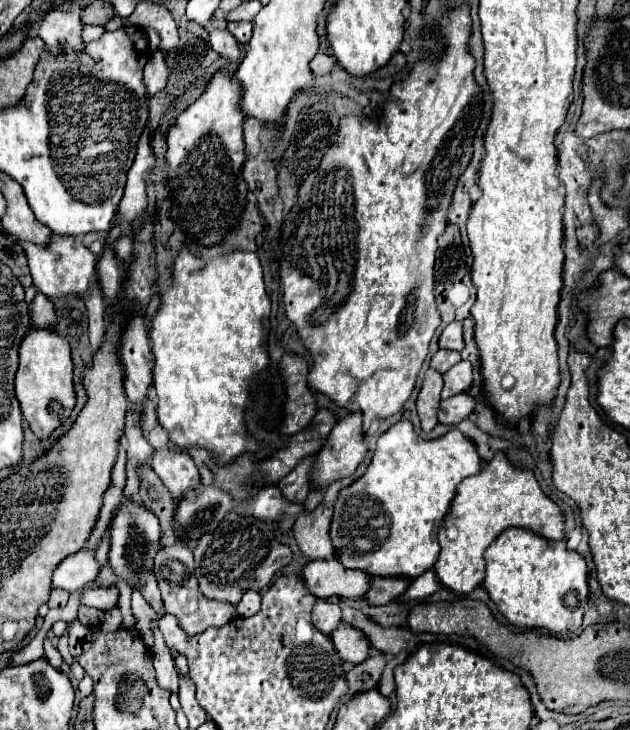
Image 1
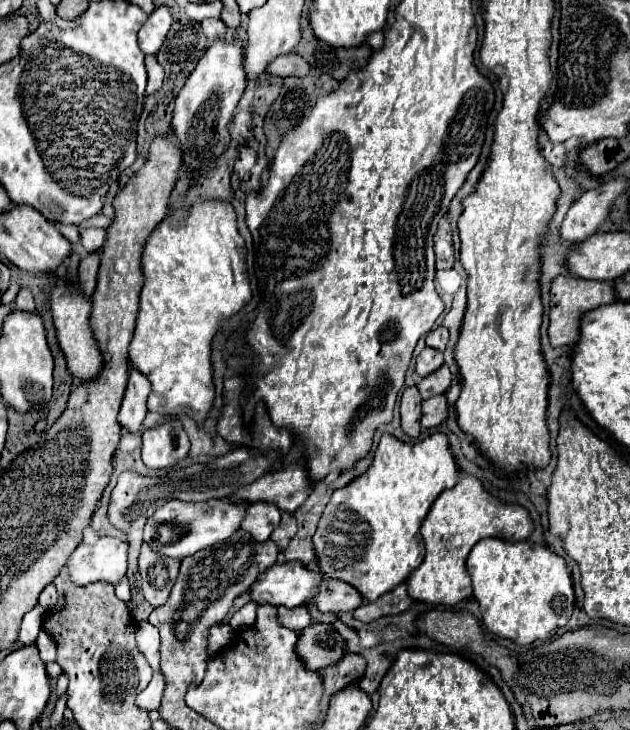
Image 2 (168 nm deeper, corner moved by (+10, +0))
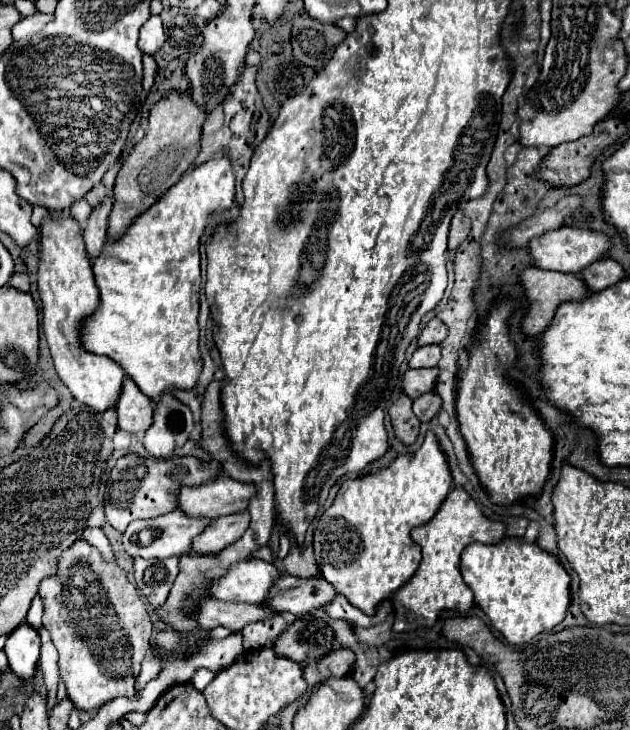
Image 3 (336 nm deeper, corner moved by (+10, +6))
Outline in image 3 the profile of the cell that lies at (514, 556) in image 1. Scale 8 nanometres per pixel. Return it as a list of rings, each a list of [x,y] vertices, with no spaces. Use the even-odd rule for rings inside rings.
[[[505,537],[497,545],[473,541],[463,549],[461,573],[475,595],[475,603],[485,611],[491,625],[513,645],[527,643],[565,619],[571,599],[571,577],[557,557],[543,551],[537,543],[519,537]]]

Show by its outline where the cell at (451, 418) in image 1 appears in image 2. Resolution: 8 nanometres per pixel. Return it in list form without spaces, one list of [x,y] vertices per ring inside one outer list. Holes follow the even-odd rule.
[[[435,395],[427,401],[423,401],[423,409],[421,409],[421,427],[437,427],[439,423],[443,423],[447,417],[447,401],[443,395]]]

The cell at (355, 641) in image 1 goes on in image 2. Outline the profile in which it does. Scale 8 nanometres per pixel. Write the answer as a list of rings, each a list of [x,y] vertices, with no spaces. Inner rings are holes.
[[[311,623],[299,633],[295,647],[297,657],[311,671],[335,665],[345,655],[345,639],[327,623]]]

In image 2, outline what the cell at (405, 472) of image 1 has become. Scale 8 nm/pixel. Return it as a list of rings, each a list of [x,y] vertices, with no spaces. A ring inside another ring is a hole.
[[[385,433],[379,441],[371,467],[347,487],[337,489],[319,519],[317,531],[313,535],[319,569],[331,579],[341,579],[353,585],[365,601],[377,601],[383,593],[405,583],[409,573],[421,565],[425,553],[419,527],[433,501],[445,489],[451,489],[457,483],[457,477],[459,469],[451,455],[445,433],[433,433],[421,443],[401,443],[399,439]]]

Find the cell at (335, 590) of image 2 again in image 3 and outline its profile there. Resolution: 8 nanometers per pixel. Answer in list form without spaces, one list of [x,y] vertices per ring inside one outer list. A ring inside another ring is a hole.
[[[283,575],[269,593],[265,605],[277,609],[277,613],[293,613],[301,617],[331,603],[337,595],[337,589],[333,589],[333,585],[329,585],[321,575],[311,579]]]

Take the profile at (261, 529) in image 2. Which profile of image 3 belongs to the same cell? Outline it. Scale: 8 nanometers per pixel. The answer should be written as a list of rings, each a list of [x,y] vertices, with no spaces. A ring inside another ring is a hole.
[[[247,511],[233,513],[219,517],[213,521],[195,541],[193,541],[193,553],[203,553],[203,555],[213,555],[237,541],[251,525],[251,515]]]

